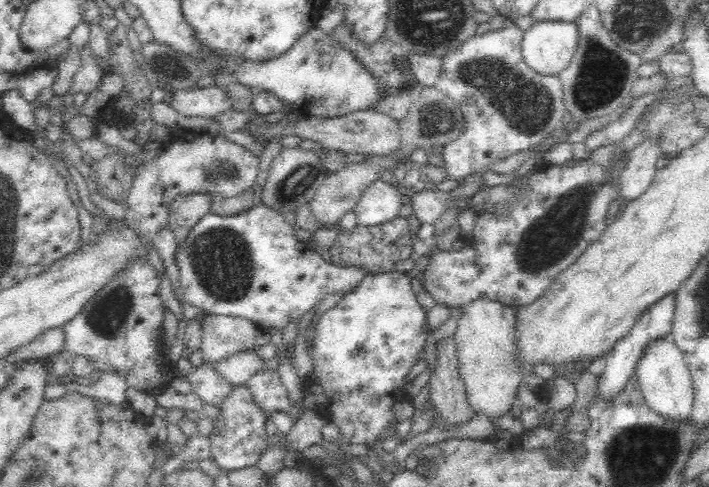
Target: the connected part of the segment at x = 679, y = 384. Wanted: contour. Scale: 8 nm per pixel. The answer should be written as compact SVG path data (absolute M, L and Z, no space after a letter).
M671 335L651 342L636 365L634 375L643 392L647 405L664 419L686 421L693 409L693 378L682 351L676 346Z

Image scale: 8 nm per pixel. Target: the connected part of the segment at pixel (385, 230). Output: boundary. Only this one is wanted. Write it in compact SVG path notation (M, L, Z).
M398 216L376 226L356 225L351 231L342 231L337 234L336 242L330 248L320 247L318 250L312 236L306 243L310 250L318 252L326 262L336 266L356 266L368 273L380 274L396 270L396 262L415 256L412 249L415 238L410 230L406 217Z

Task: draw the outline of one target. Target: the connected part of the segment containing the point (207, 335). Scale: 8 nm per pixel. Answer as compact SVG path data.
M204 314L200 316L200 319L202 323L201 352L204 363L212 364L234 357L238 352L245 352L256 346L258 326L247 318Z

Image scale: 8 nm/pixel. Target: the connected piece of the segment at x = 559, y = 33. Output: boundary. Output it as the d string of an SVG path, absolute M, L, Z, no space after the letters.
M543 21L524 31L521 52L537 74L559 75L574 59L579 42L574 22Z

